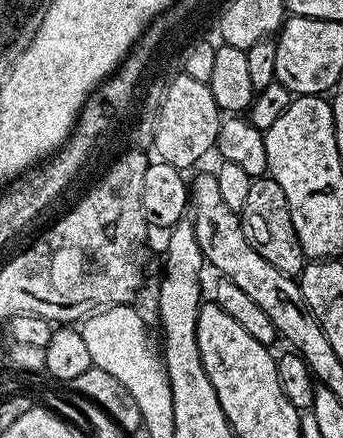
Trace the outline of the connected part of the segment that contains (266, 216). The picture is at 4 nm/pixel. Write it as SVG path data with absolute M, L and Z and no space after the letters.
M270 176L254 178L246 204L238 211L242 232L258 256L263 256L269 264L274 264L278 272L299 276L304 271L306 259L302 244L298 244L298 232L294 232L294 220L290 220L290 204L286 204L286 192Z

